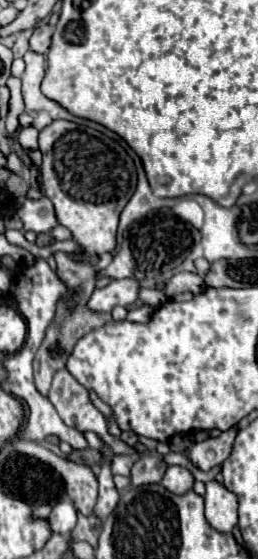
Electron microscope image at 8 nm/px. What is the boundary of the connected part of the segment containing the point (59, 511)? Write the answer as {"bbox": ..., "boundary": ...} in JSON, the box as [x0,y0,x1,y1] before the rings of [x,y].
{"bbox":[47,500,77,534],"boundary":[[[61,500],[53,506],[51,514],[47,516],[49,528],[55,534],[69,534],[75,528],[77,522],[77,510],[71,504],[71,500]]]}

